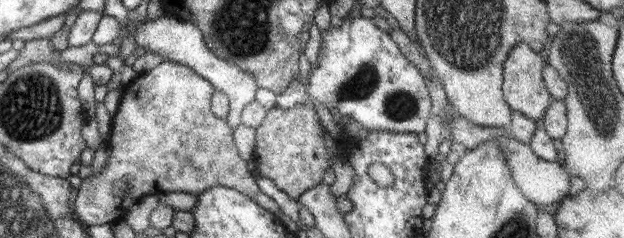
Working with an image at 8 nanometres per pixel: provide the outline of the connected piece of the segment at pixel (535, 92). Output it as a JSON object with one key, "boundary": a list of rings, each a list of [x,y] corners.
{"boundary":[[[524,42],[516,44],[510,50],[510,54],[503,64],[503,85],[501,89],[506,104],[510,106],[513,112],[520,112],[520,114],[524,114],[526,118],[535,122],[544,118],[546,108],[553,99],[543,79],[544,67],[545,63],[542,56],[534,52],[533,48]]]}

